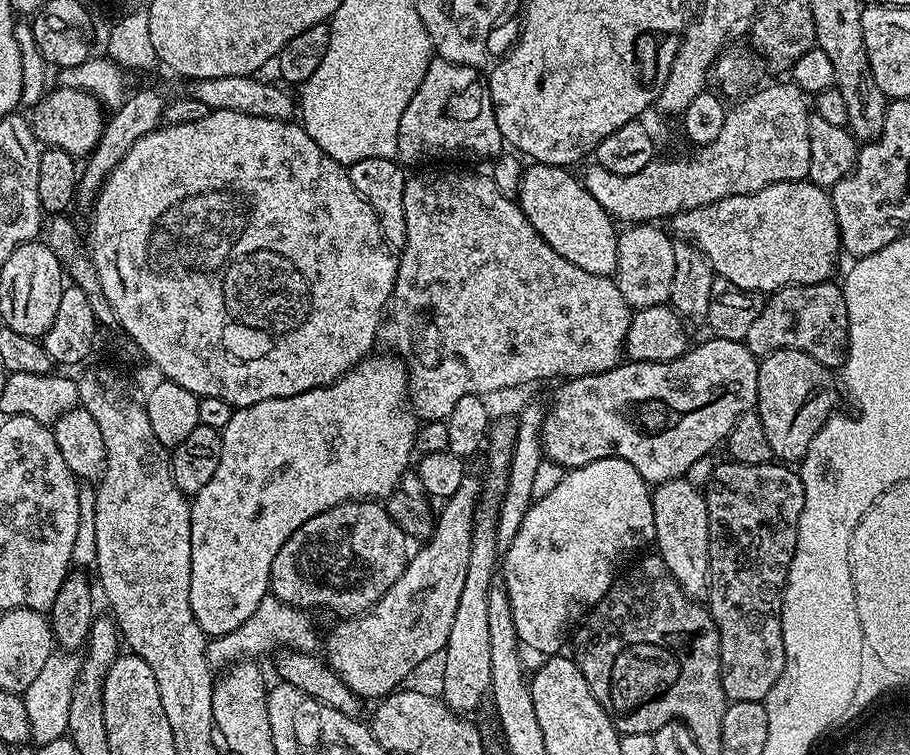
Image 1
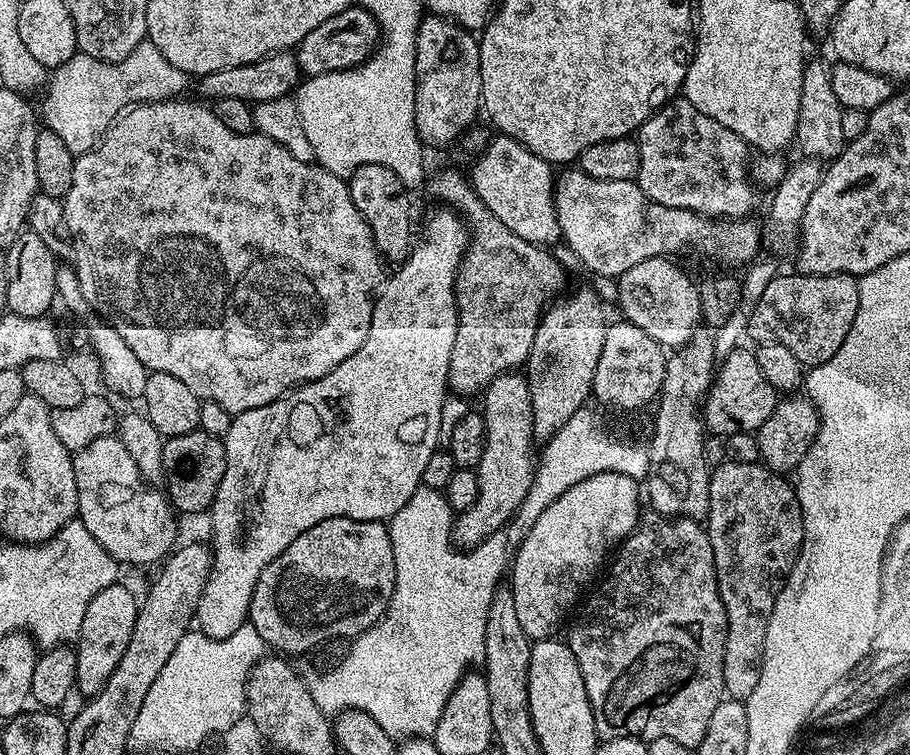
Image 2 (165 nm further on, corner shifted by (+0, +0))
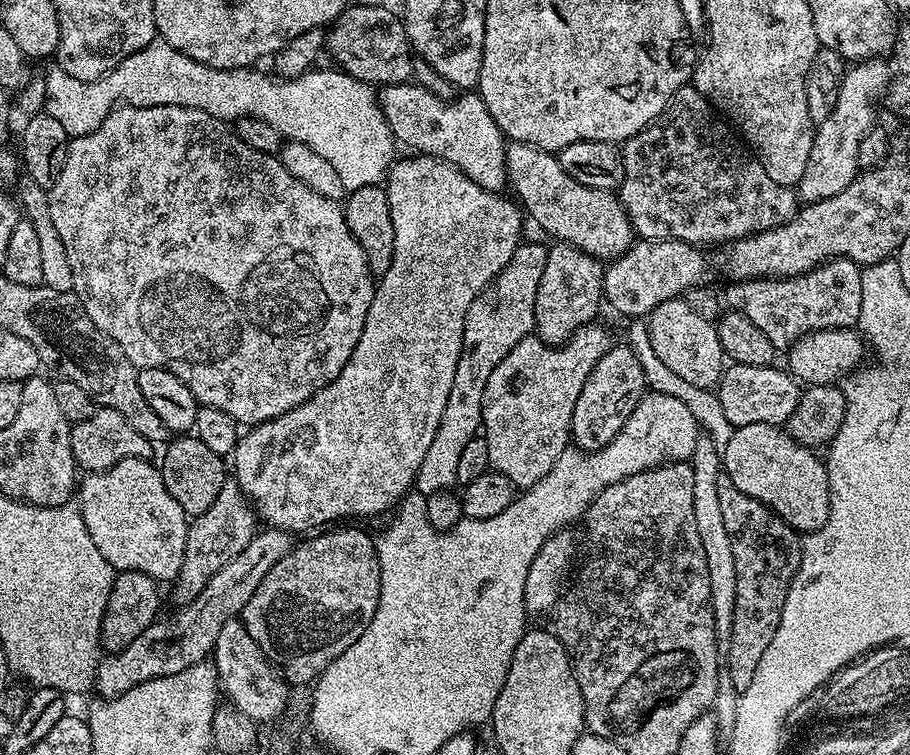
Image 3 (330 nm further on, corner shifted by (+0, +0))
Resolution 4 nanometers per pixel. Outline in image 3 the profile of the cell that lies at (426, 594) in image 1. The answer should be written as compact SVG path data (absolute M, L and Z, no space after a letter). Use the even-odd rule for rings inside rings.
M593 322L577 330L559 346L547 344L535 334L526 336L494 367L494 372L487 379L486 390L483 391L482 438L490 450L491 467L506 474L506 478L510 478L517 489L523 490L542 482L542 478L550 474L550 466L554 466L554 462L558 462L561 454L569 448L578 394L582 394L586 378L590 378L590 372L602 354L609 352L613 346L611 334L600 322Z

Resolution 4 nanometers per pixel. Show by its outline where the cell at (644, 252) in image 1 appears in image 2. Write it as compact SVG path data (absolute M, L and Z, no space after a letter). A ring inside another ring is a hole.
M668 256L646 258L638 266L630 266L626 274L618 278L616 296L620 299L620 313L629 324L646 330L654 342L666 350L683 346L692 336L693 330L701 327L700 284L692 281Z

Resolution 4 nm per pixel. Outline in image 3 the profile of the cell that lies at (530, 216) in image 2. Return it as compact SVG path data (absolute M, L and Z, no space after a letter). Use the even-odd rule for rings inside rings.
M416 83L385 84L378 92L380 109L397 145L404 147L405 144L413 153L450 162L450 166L462 170L466 178L478 182L482 190L503 193L509 183L506 137L498 122L490 118L490 110L486 110L486 102L479 91L465 91L447 104L442 97Z

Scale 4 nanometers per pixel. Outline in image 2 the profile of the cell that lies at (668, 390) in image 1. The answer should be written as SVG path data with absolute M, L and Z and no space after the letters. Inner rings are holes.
M736 347L730 355L719 361L711 387L704 397L702 419L705 429L711 435L733 438L739 432L755 434L762 422L774 414L777 390L770 386L770 382L766 382L762 370L758 370L755 351L747 352L745 348Z

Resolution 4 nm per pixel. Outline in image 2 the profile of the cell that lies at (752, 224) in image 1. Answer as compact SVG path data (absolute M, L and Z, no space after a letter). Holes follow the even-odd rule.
M568 166L563 169L564 173L556 176L556 213L558 214L558 226L560 227L560 237L563 243L568 243L568 248L593 272L596 276L612 276L619 278L622 274L626 274L626 270L630 270L630 266L638 266L638 262L646 262L646 258L658 258L659 256L668 256L674 254L672 252L697 252L700 256L713 256L716 260L721 260L724 264L740 264L747 266L755 260L762 245L762 228L759 223L755 224L755 219L745 218L742 220L718 220L706 216L699 216L690 210L674 210L662 206L658 202L654 202L650 198L646 198L646 194L642 194L640 185L635 180L623 180L622 182L610 182L606 178L590 178L585 172L581 172L579 167Z

